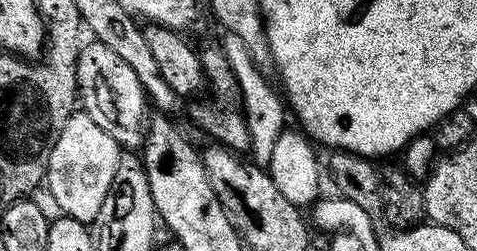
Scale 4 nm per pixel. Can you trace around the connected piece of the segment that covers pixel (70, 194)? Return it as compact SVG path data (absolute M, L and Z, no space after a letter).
M81 110L72 112L65 126L61 126L61 134L57 134L53 154L49 154L45 181L45 188L51 191L58 211L86 225L95 221L101 202L105 202L105 194L109 194L109 186L113 186L113 174L117 172L120 155L121 149L116 140L105 134L105 130L101 130L89 114Z

